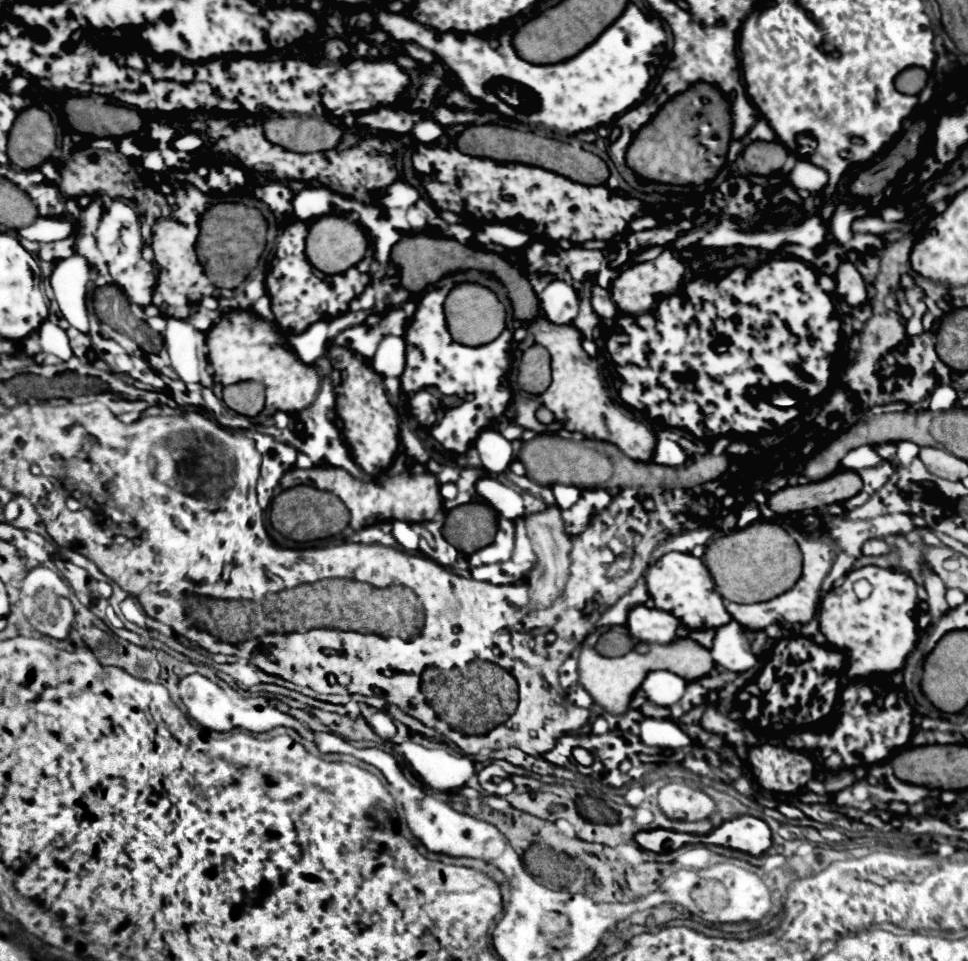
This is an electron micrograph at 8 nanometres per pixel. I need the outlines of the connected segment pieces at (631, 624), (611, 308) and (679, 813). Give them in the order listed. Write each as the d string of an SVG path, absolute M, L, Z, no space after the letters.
M644 604L634 606L628 612L628 632L636 642L656 642L656 644L666 644L676 640L676 628L680 620L674 618L672 614L658 610L658 608L648 608Z
M600 286L592 288L592 306L594 306L594 312L600 318L614 318L618 314L618 308L612 302L610 292L604 290L604 288L600 288Z
M668 782L658 792L658 804L662 812L672 820L704 820L714 812L714 800L698 788L684 782Z

